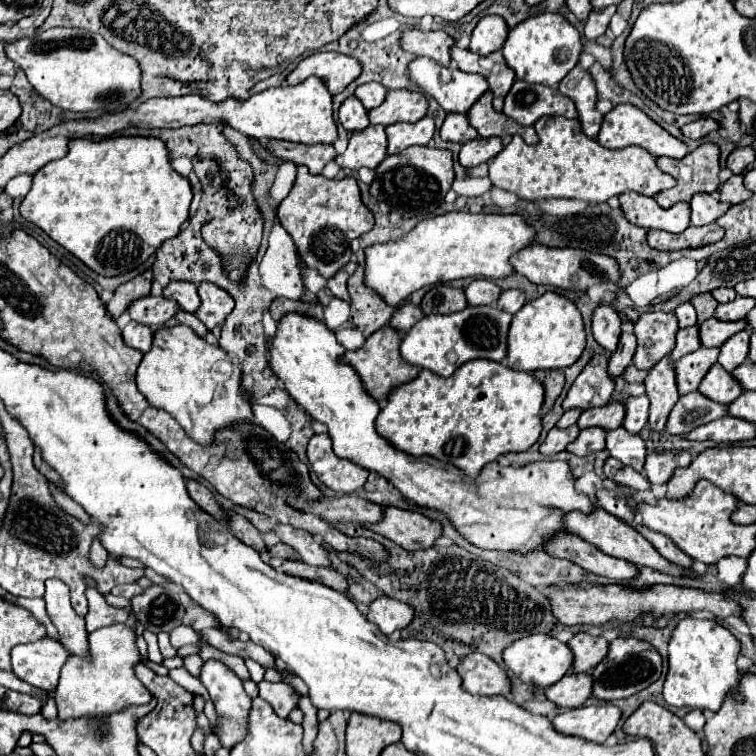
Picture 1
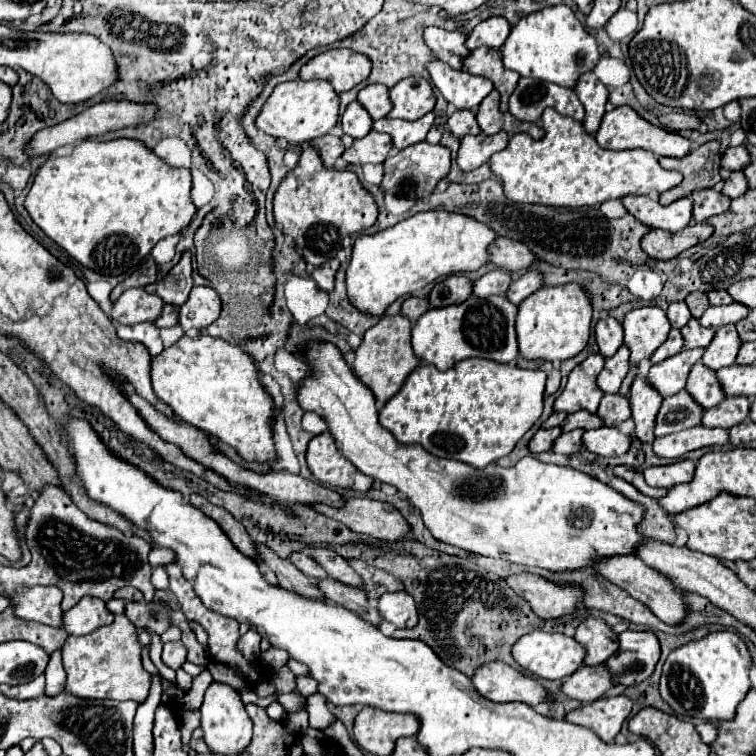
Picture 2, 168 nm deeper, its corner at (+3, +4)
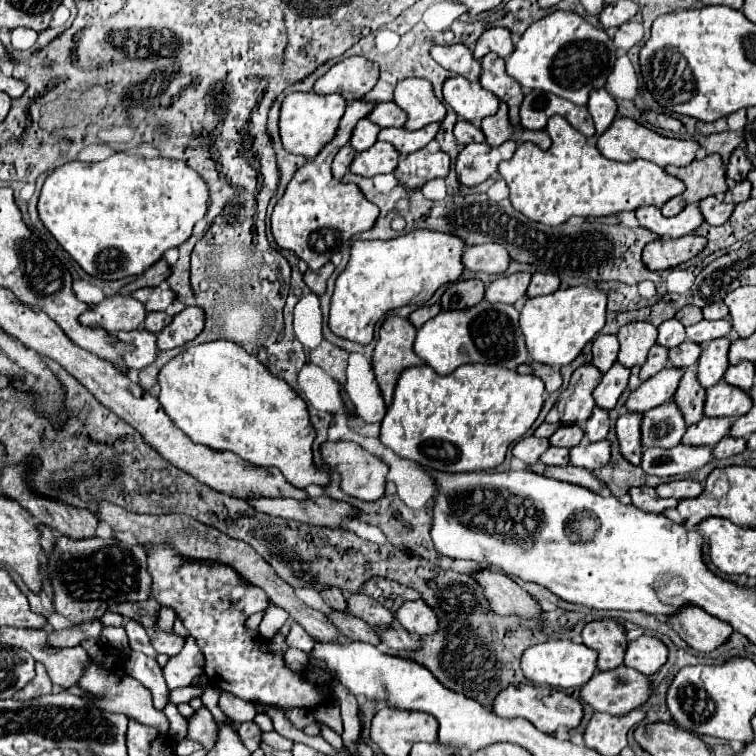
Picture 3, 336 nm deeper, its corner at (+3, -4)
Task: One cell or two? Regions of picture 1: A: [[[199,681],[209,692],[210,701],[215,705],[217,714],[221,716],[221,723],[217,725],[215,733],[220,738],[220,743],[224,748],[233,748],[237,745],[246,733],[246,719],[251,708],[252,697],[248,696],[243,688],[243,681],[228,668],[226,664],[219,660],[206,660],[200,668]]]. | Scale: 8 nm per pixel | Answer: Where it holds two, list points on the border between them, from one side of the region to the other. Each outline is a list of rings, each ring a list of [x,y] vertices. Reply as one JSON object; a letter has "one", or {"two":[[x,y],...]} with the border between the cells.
{"A":"one"}

